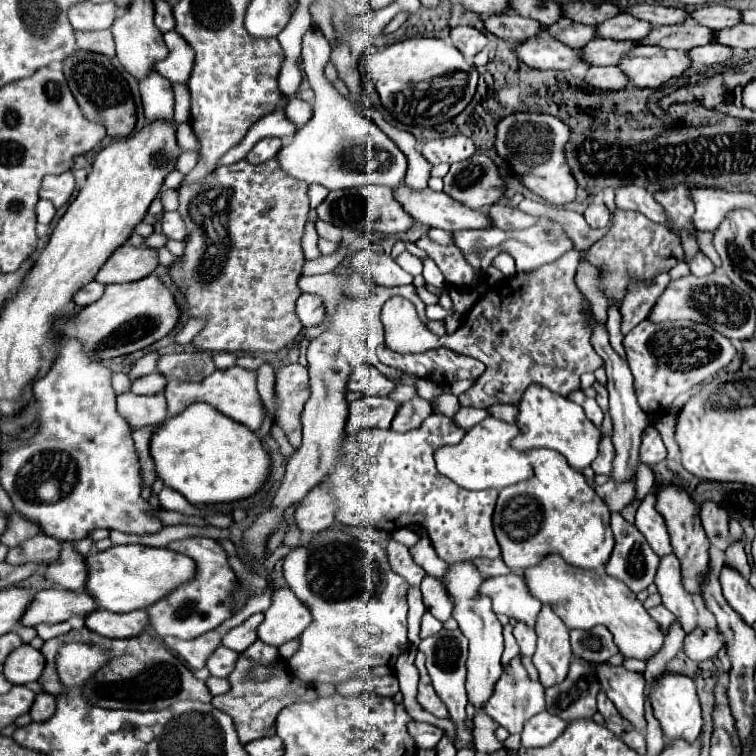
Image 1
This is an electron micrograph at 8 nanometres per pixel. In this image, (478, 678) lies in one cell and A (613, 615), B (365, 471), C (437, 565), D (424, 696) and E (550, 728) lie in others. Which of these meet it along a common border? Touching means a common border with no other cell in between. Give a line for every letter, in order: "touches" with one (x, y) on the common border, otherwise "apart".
A: apart
B: touches (460, 562)
C: touches (446, 572)
D: apart
E: apart

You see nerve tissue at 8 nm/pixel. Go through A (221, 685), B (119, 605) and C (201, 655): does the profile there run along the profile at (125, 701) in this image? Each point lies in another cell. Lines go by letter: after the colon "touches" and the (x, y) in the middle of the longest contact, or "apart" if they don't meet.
A: touches (208, 689)
B: apart
C: touches (176, 654)

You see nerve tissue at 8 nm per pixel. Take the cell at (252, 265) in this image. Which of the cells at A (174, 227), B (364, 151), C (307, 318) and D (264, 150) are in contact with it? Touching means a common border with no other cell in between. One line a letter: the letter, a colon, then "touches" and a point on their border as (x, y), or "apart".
A: touches (184, 223)
B: touches (290, 174)
C: touches (297, 314)
D: touches (259, 163)

